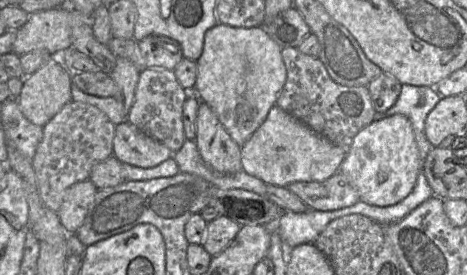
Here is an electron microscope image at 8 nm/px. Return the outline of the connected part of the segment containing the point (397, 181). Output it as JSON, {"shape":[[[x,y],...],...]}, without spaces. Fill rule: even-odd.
{"shape":[[[394,114],[361,129],[346,149],[338,172],[357,190],[359,202],[386,207],[403,200],[412,192],[419,173],[419,151],[410,120]]]}

